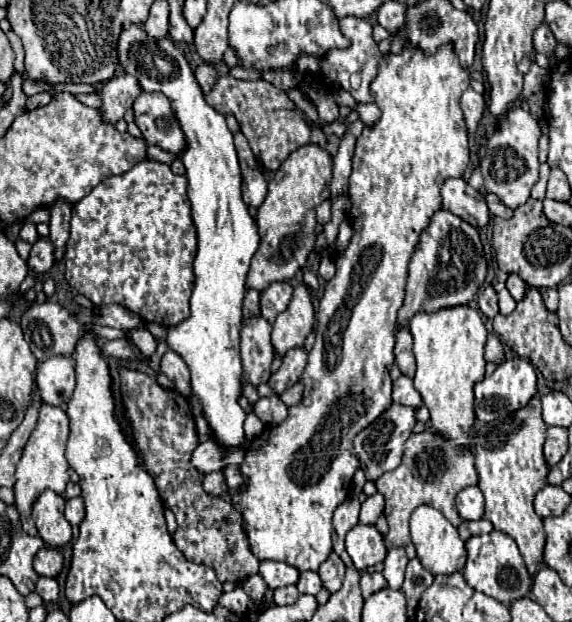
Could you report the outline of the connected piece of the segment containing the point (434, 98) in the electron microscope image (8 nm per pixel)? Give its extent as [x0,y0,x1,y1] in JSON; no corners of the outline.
[231,46,469,572]

